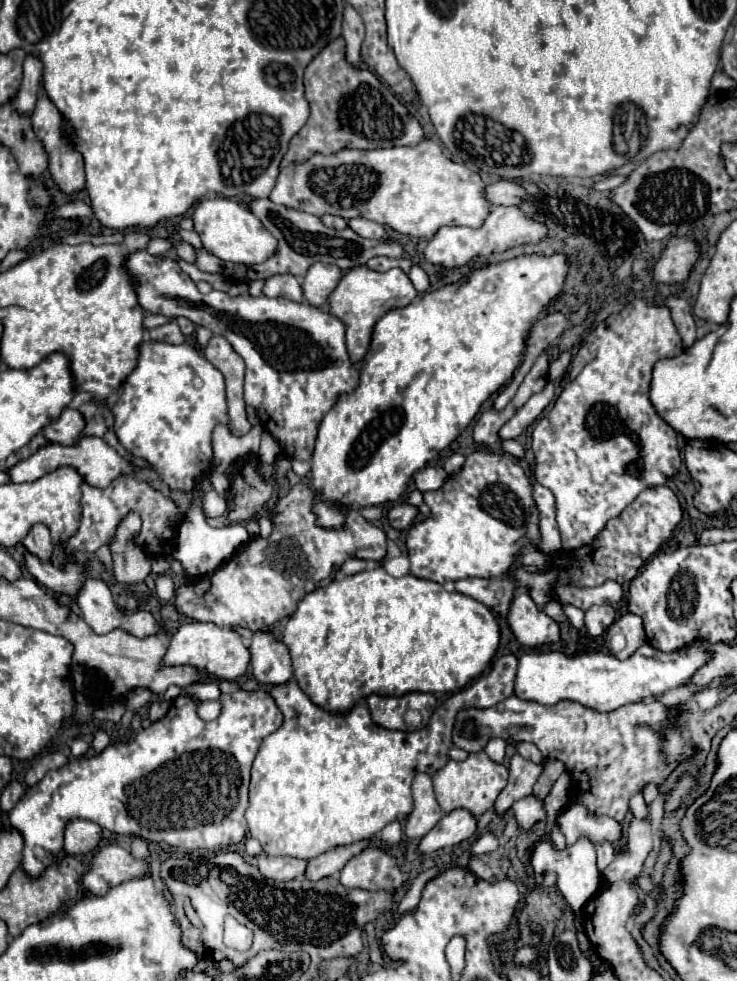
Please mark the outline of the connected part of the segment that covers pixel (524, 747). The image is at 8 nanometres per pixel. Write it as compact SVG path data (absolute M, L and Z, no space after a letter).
M517 742L515 748L517 748L517 752L519 752L523 758L527 758L527 760L531 760L531 762L535 762L535 764L543 764L543 760L545 760L545 758L541 756L541 752L537 750L535 744L529 744L529 742Z

